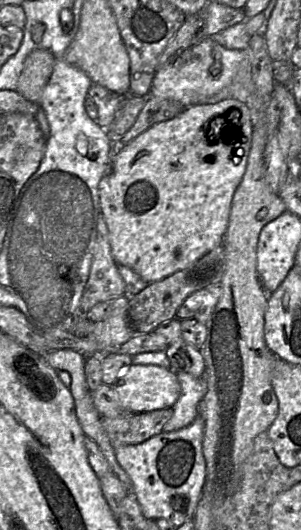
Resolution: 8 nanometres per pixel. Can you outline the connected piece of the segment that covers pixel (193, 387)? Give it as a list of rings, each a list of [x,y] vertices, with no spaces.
[[[176,372],[176,376],[180,384],[180,396],[172,407],[172,417],[163,428],[165,432],[190,425],[198,416],[198,405],[207,393],[205,372],[198,378],[186,372]]]

